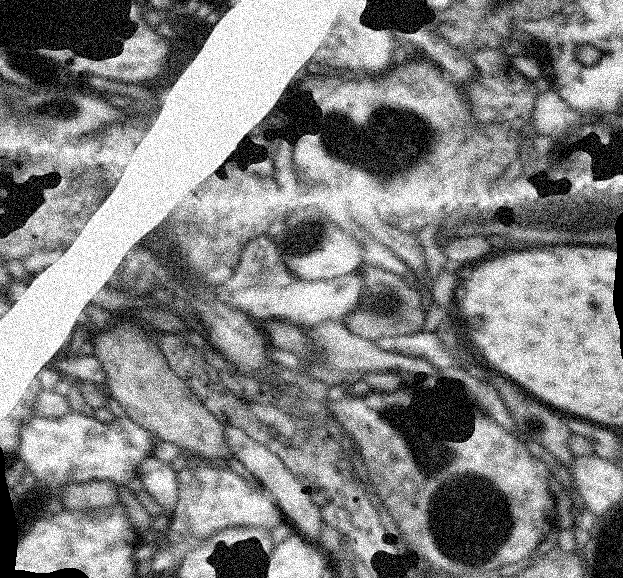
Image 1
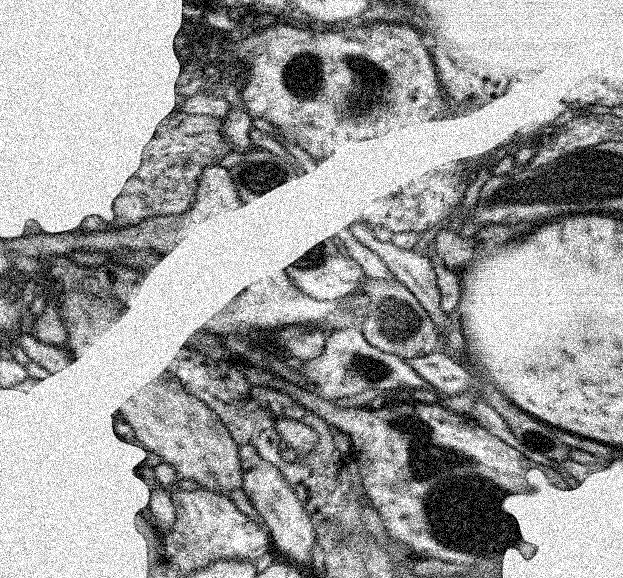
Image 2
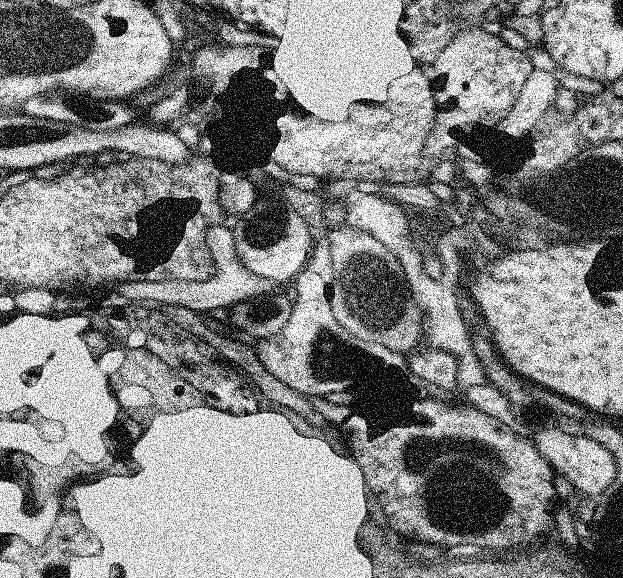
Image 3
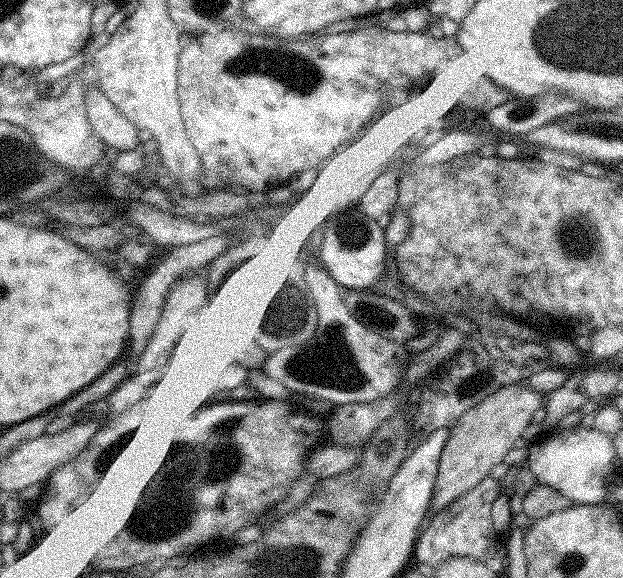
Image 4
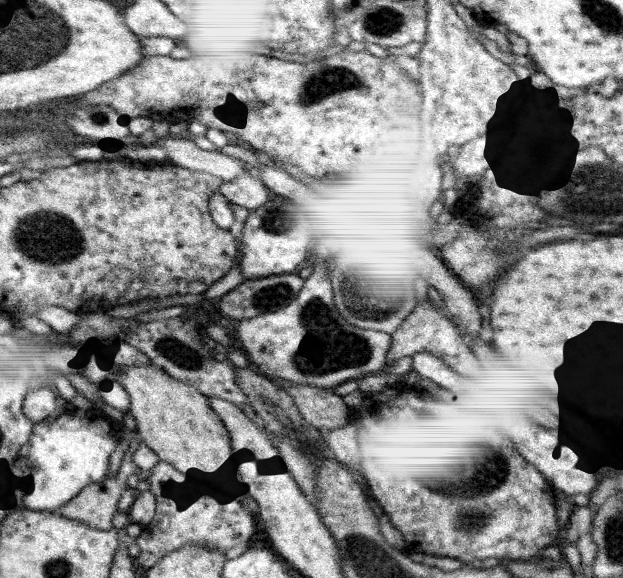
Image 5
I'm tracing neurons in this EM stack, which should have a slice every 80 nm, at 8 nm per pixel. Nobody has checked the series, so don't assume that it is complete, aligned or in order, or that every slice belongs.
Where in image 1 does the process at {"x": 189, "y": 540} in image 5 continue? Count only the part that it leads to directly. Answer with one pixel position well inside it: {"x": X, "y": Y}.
{"x": 215, "y": 498}

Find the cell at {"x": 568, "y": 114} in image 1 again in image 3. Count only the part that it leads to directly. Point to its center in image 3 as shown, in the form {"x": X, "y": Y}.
{"x": 538, "y": 94}

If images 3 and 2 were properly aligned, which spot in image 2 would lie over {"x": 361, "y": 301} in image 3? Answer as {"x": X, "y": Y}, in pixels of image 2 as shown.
{"x": 386, "y": 325}

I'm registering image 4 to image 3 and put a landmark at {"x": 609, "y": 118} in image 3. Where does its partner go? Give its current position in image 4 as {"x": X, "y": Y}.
{"x": 11, "y": 103}

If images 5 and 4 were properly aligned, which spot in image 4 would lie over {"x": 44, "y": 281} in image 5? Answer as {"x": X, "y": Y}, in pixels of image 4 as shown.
{"x": 604, "y": 301}

